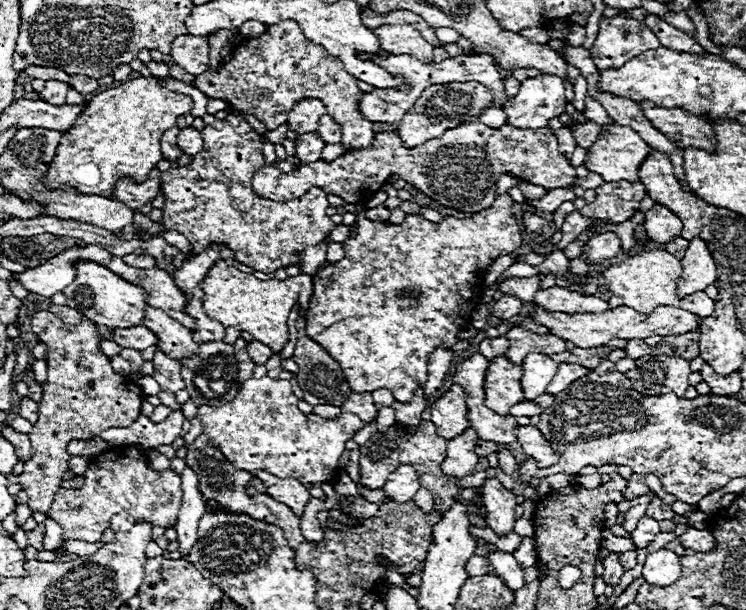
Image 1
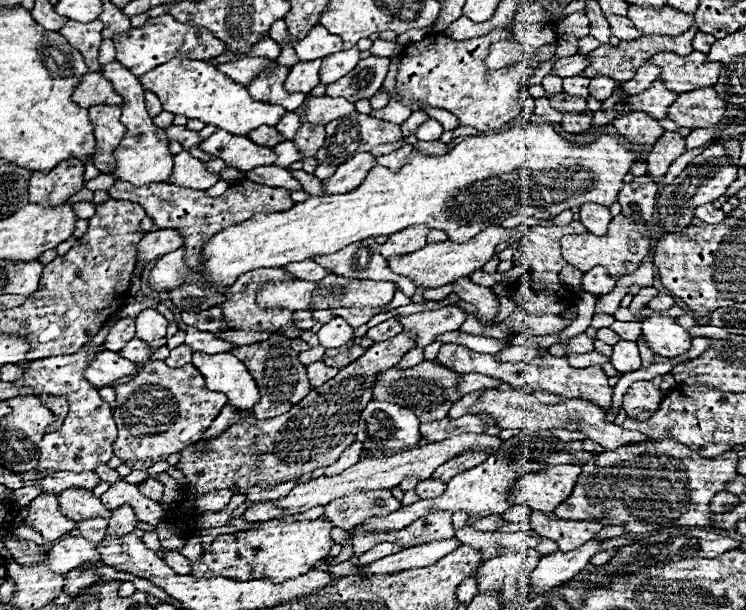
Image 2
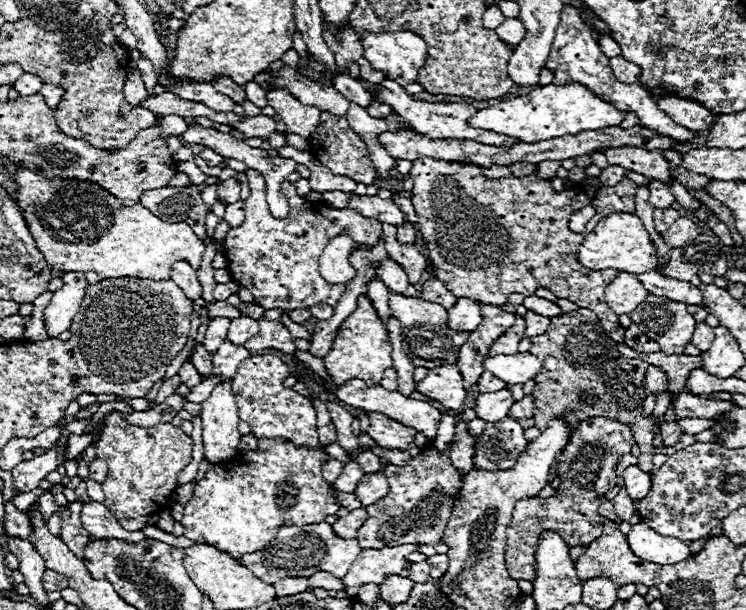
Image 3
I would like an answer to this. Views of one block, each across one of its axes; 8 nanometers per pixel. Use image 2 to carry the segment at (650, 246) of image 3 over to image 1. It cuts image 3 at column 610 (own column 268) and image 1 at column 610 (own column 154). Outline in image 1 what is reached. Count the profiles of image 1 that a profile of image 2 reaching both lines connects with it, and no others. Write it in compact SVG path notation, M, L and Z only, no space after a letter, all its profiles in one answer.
M642 250L634 256L628 256L626 260L606 266L606 270L602 272L606 288L614 294L620 296L624 300L626 306L648 314L652 312L656 306L674 306L698 314L700 318L708 318L712 316L715 309L715 303L709 298L704 291L696 292L693 295L686 296L683 300L676 298L676 278L680 276L680 260L676 256L672 256L666 250Z

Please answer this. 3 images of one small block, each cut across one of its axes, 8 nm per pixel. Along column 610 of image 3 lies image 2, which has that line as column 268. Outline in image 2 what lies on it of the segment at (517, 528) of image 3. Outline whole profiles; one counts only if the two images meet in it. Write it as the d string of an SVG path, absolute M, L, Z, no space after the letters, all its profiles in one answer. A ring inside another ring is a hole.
M400 332L396 338L390 338L388 342L372 344L372 348L362 358L340 368L340 372L332 380L328 380L320 388L314 388L304 400L300 400L290 412L282 414L280 418L258 420L252 416L252 410L242 412L226 404L200 440L208 440L206 452L198 452L194 450L194 446L182 450L178 468L184 472L190 484L186 500L222 488L232 488L234 494L246 494L250 486L272 488L280 482L294 480L306 472L326 468L336 462L342 452L356 440L356 418L360 418L360 410L364 410L364 406L372 400L372 386L376 384L378 374L396 366L396 362L400 362L400 358L410 348L414 348L412 336L404 332ZM254 454L260 454L262 458L254 462Z

